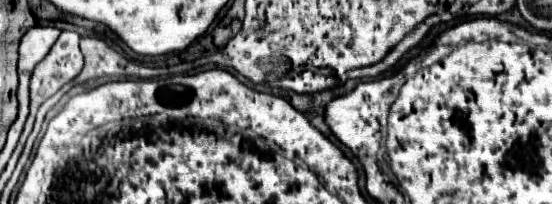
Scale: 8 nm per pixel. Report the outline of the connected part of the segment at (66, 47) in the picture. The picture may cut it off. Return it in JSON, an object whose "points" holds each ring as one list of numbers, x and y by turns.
{"points":[[62,32,44,60,36,64,30,90,48,90,48,96,44,98,50,98,50,90,54,94,64,82,76,78,84,64,78,42,78,32]]}

